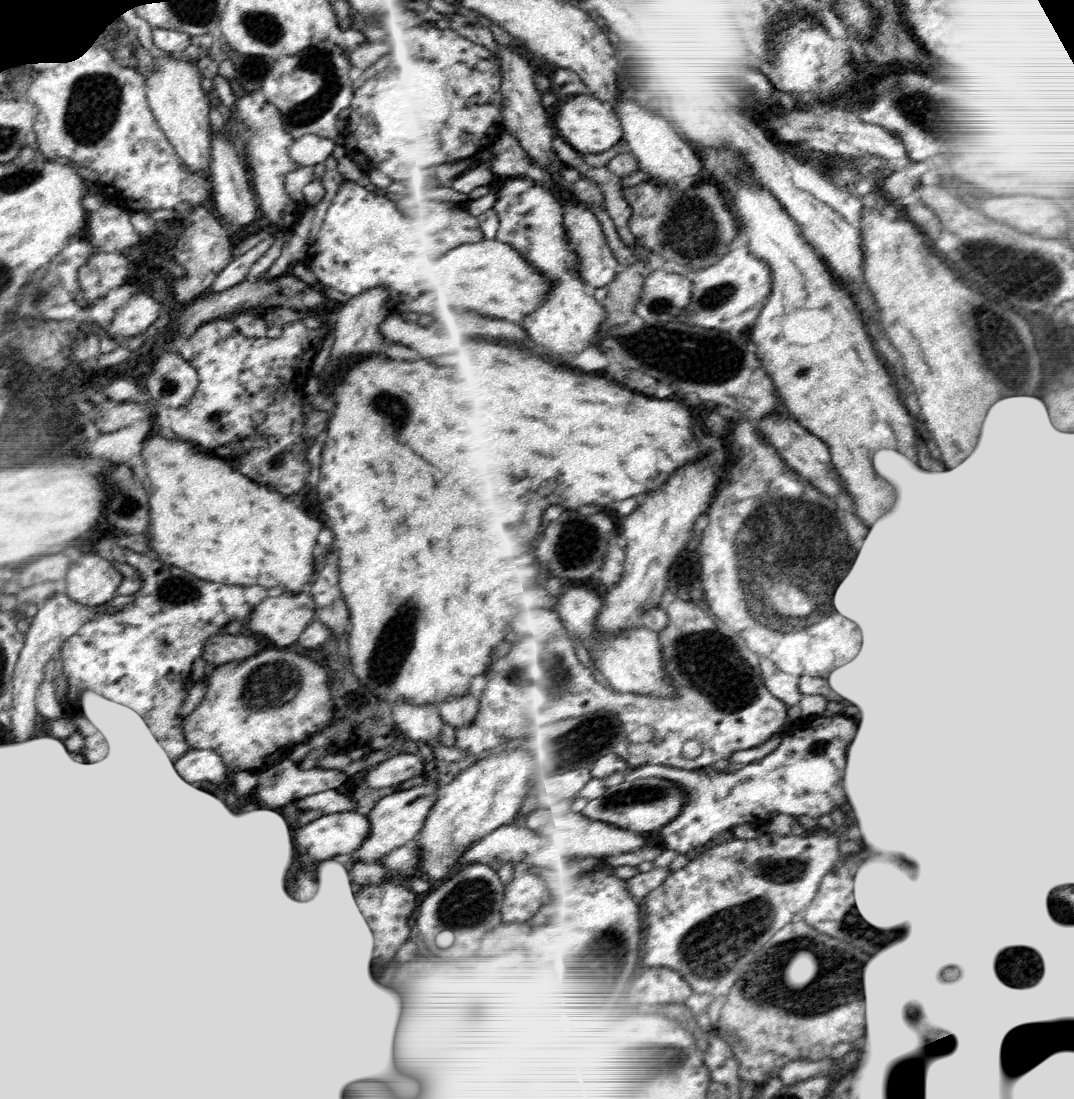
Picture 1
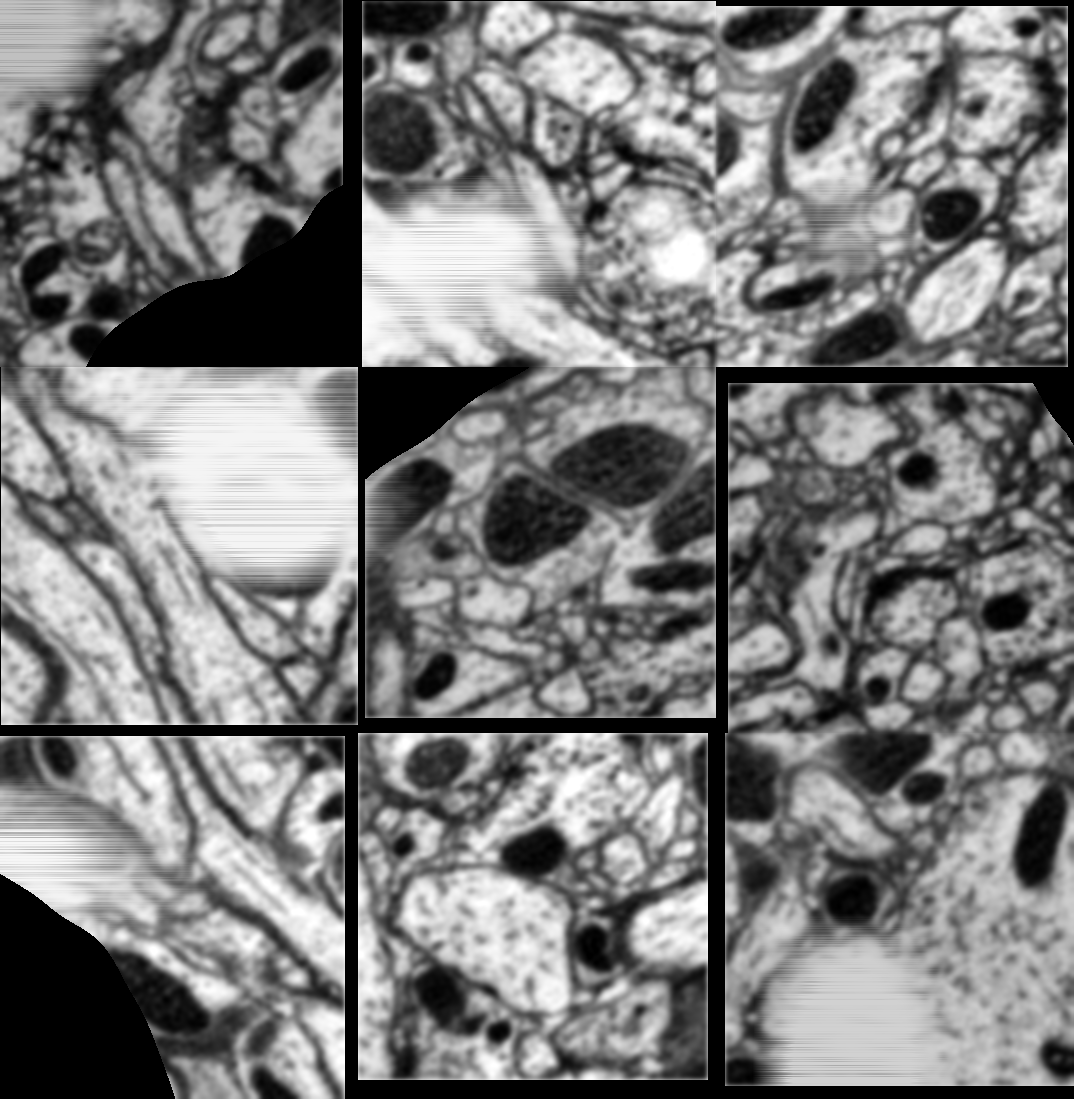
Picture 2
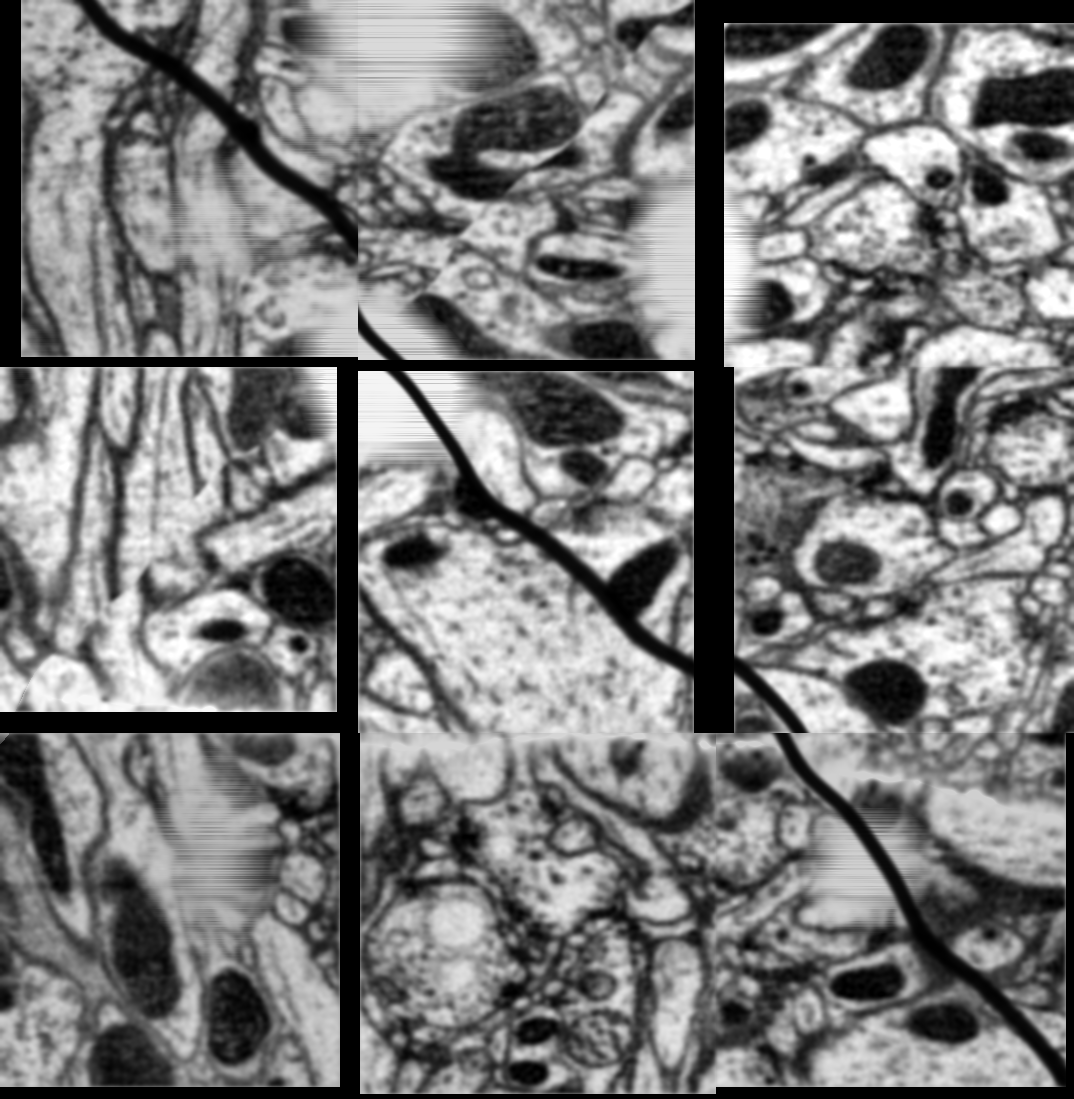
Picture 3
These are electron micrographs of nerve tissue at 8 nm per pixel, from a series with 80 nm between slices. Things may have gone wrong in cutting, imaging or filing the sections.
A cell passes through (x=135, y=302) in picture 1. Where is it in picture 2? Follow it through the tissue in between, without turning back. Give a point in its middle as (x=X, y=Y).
(x=228, y=36)

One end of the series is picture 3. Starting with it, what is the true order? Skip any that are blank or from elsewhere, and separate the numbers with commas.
3, 2, 1

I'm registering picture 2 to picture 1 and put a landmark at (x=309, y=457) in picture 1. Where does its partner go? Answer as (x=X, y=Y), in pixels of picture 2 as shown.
(x=403, y=994)

